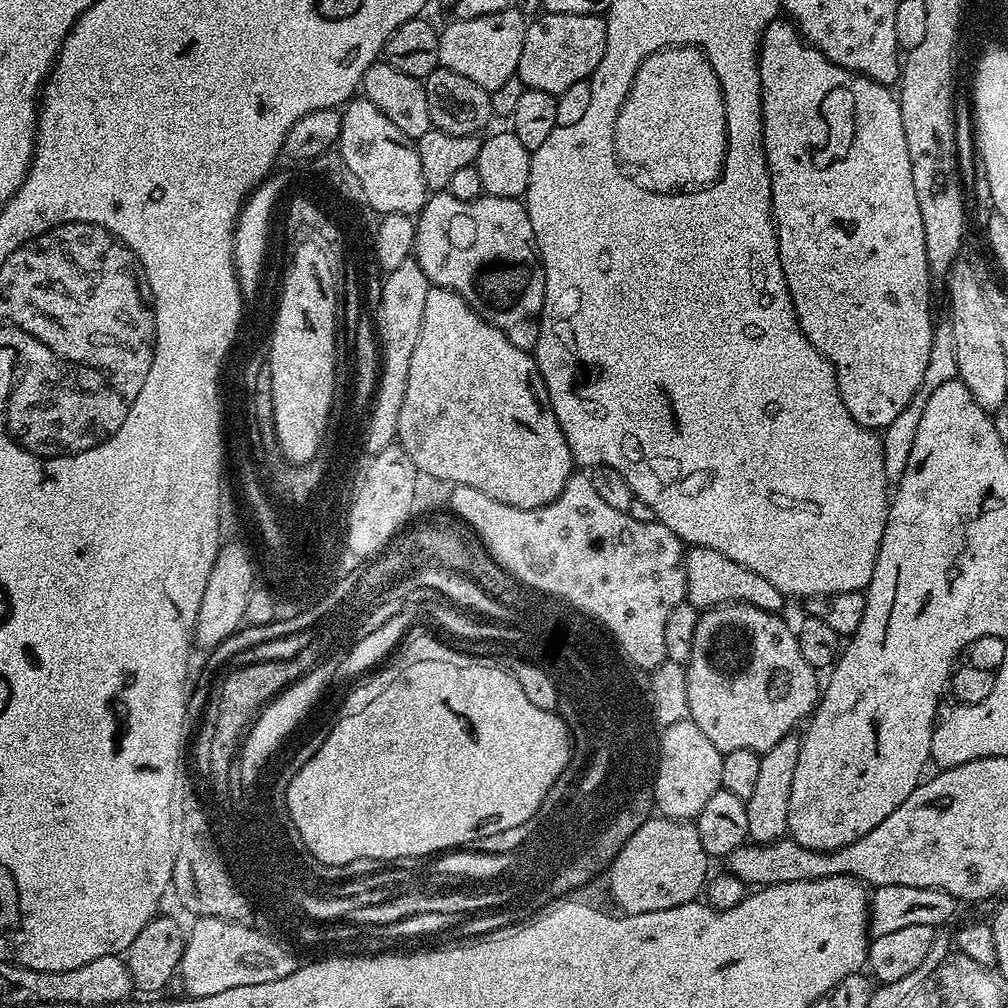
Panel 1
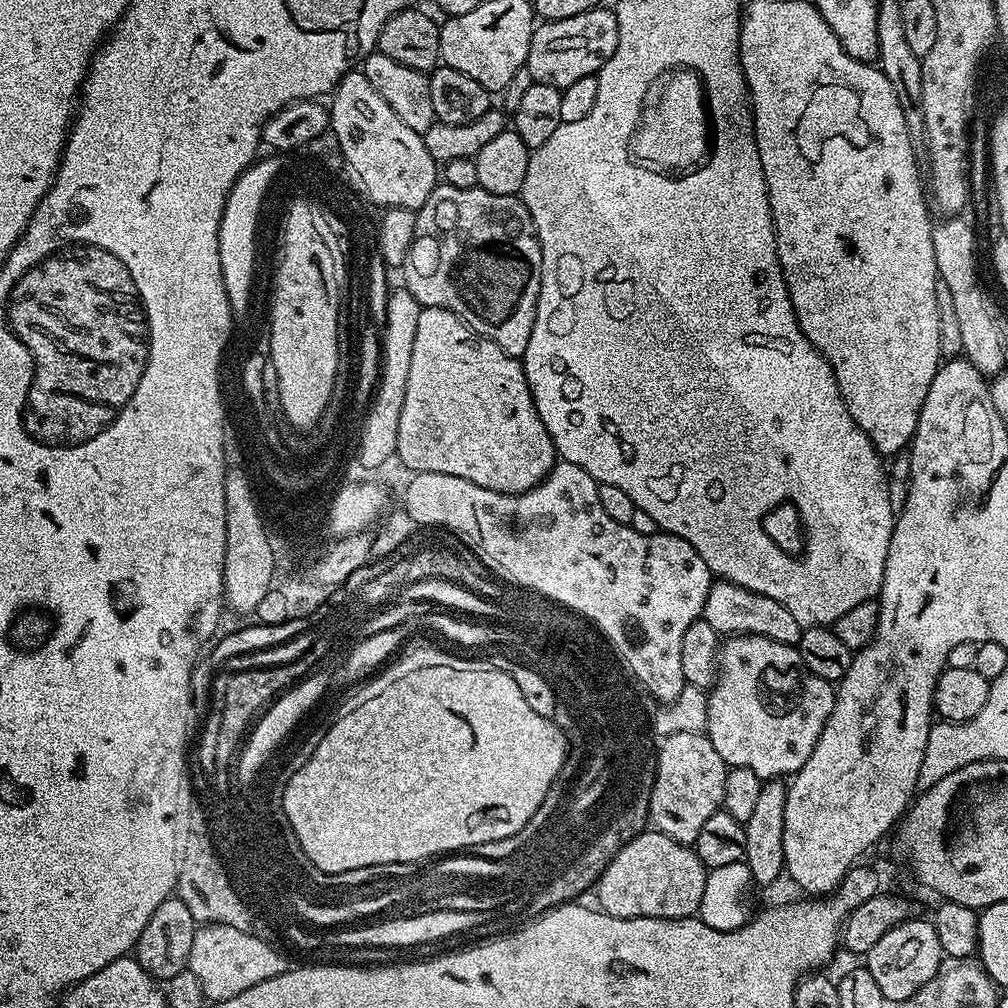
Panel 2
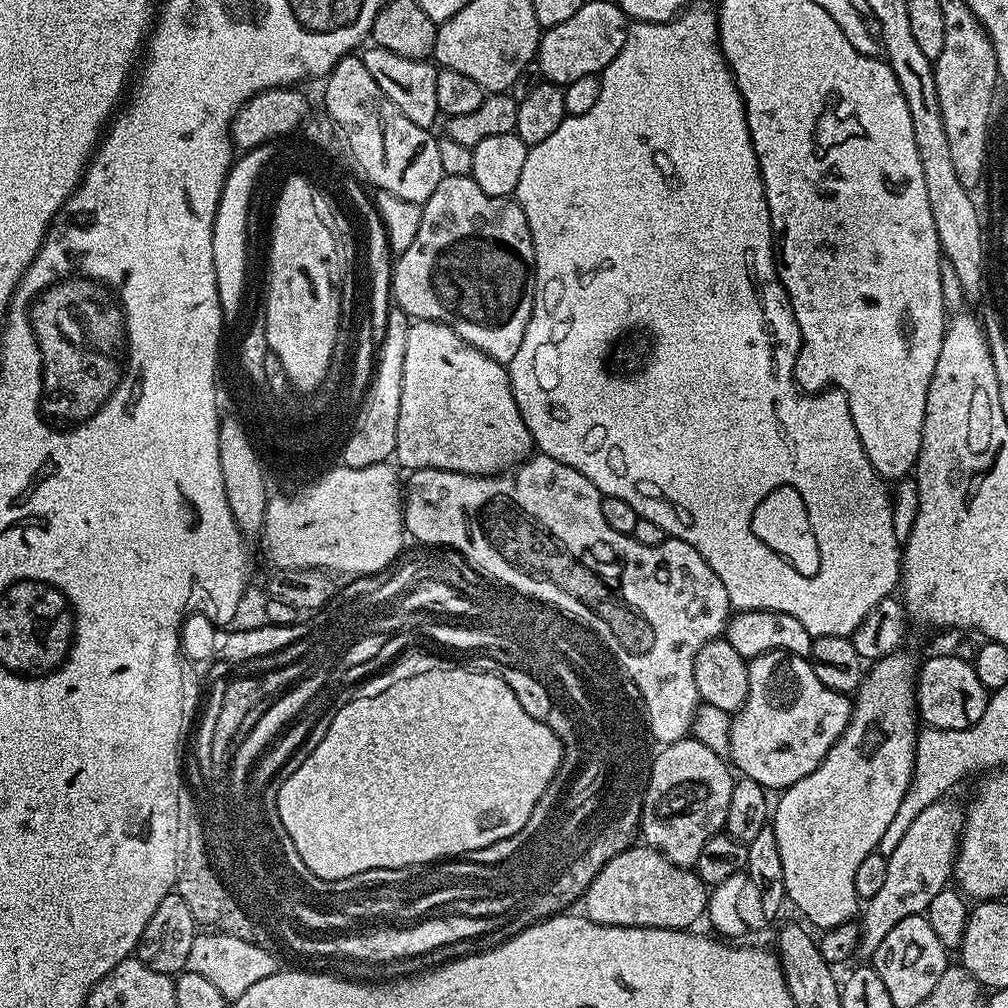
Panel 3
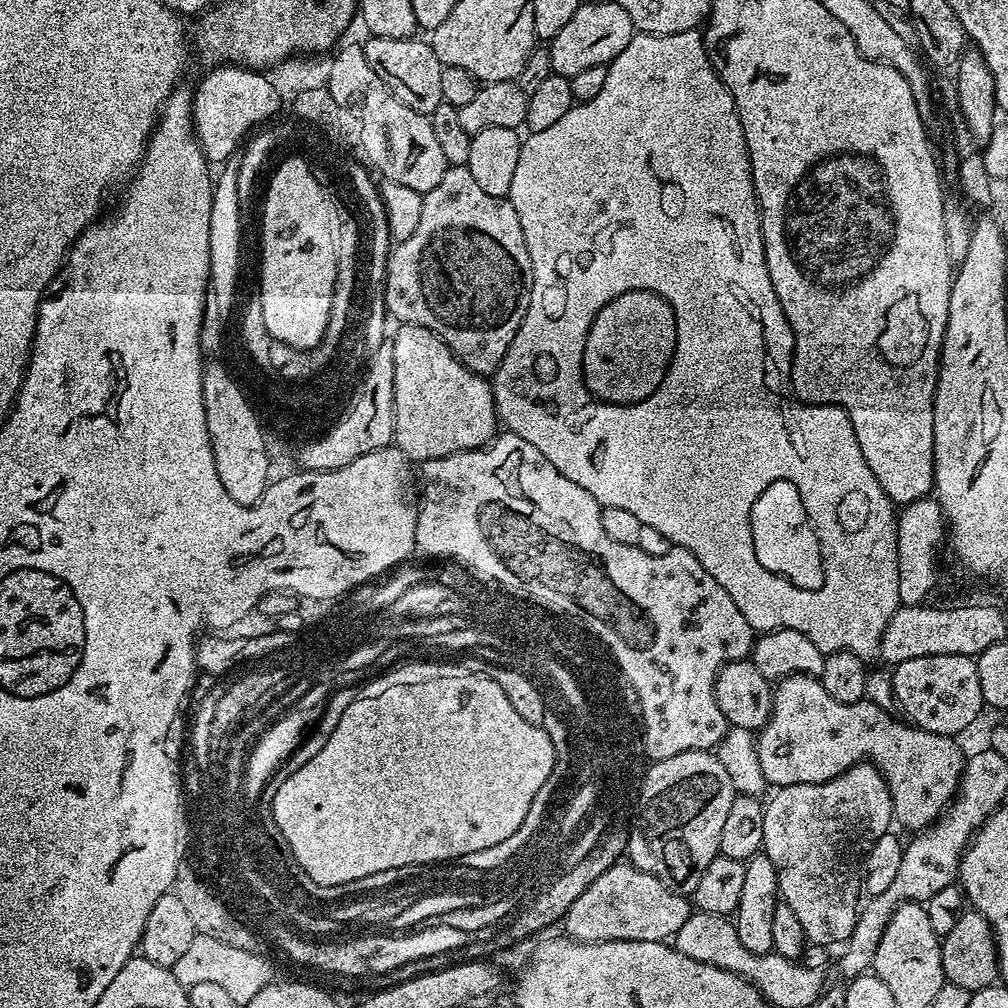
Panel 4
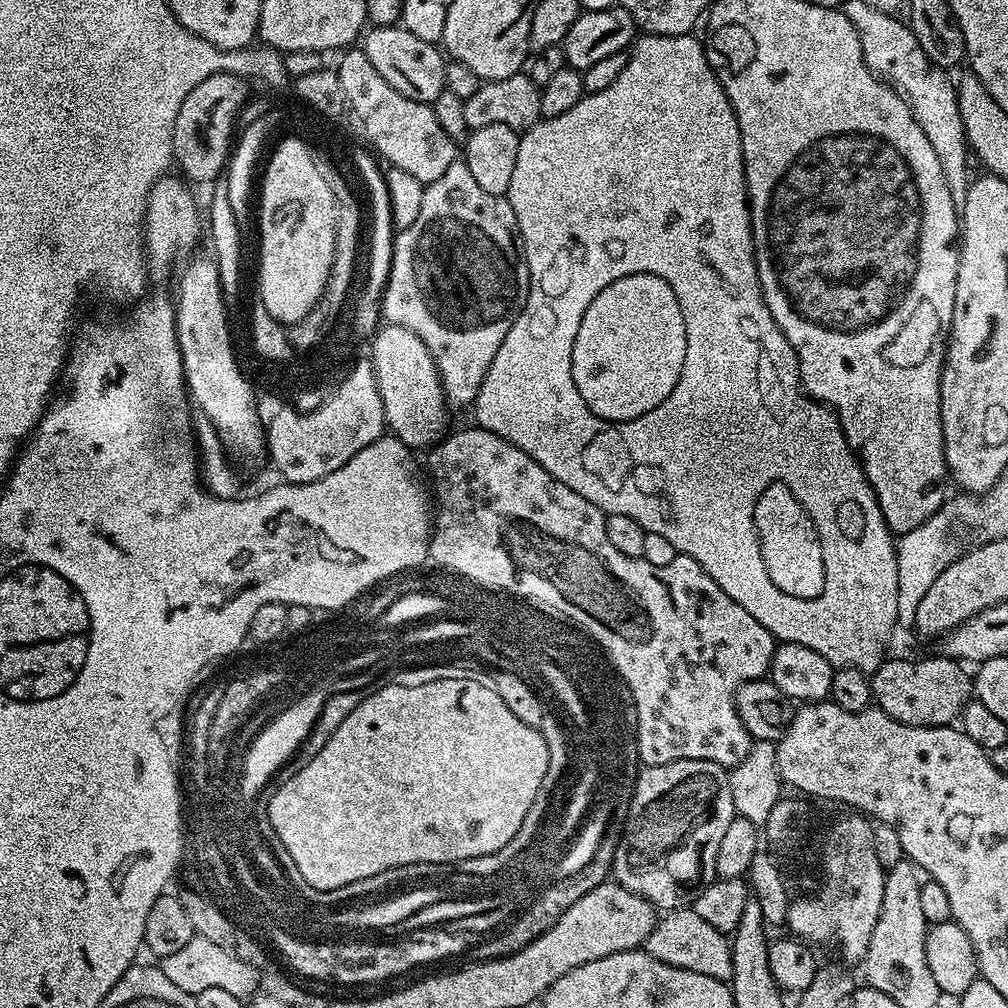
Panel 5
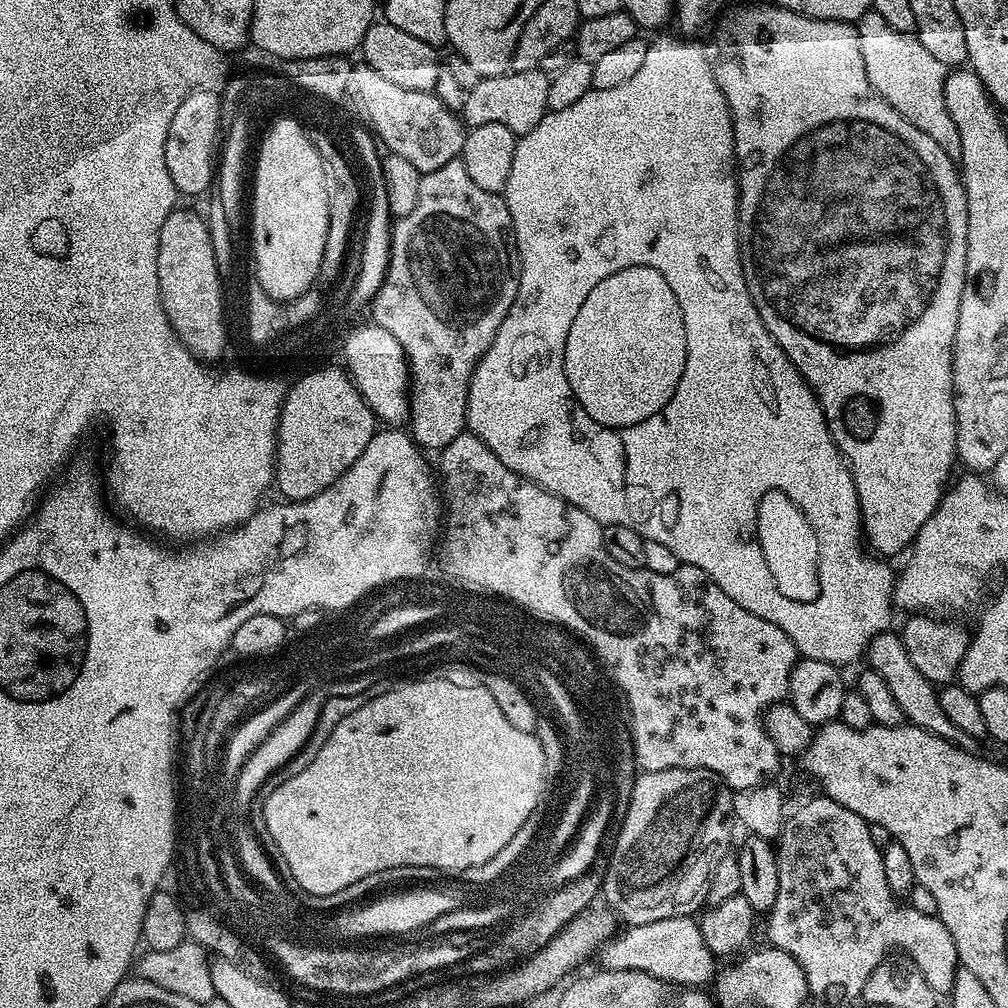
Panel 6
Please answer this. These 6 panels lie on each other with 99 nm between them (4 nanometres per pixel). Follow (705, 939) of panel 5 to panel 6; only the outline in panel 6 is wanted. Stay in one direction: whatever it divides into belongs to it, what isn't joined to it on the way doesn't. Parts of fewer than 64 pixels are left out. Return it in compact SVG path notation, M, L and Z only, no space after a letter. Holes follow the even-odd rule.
M692 916L678 918L661 918L659 922L634 924L623 929L625 932L613 935L612 939L600 949L598 953L599 967L604 970L638 970L650 974L654 978L662 978L671 984L685 986L708 986L713 983L718 971L717 957L702 942L702 930L699 923Z

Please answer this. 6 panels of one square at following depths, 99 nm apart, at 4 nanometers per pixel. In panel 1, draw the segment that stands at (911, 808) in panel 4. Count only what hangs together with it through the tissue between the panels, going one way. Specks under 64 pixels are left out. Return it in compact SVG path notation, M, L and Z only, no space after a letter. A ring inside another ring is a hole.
M719 604L703 609L696 617L694 642L684 669L688 715L722 754L734 750L769 752L795 729L792 727L799 720L804 722L811 717L820 698L822 688L819 683L816 685L817 669L802 658L795 631L788 629L782 617L749 604Z

